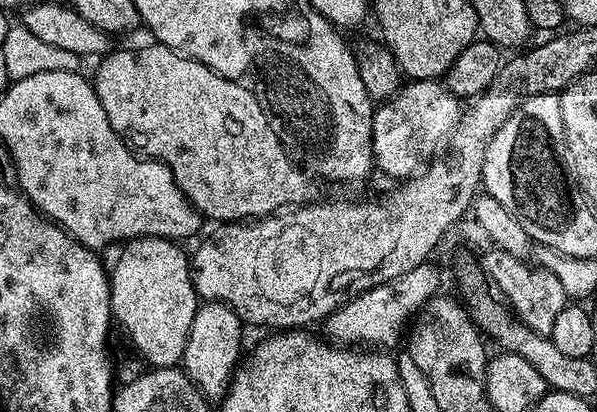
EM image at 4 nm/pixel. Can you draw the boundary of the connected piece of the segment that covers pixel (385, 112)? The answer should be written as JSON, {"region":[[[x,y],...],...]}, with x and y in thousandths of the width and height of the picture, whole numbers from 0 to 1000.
{"region":[[[704,192],[682,199],[682,211],[668,218],[633,272],[623,279],[626,291],[626,396],[647,425],[665,439],[678,437],[695,422],[729,374],[727,354],[739,350],[765,296],[771,250],[747,216],[725,192]]]}

